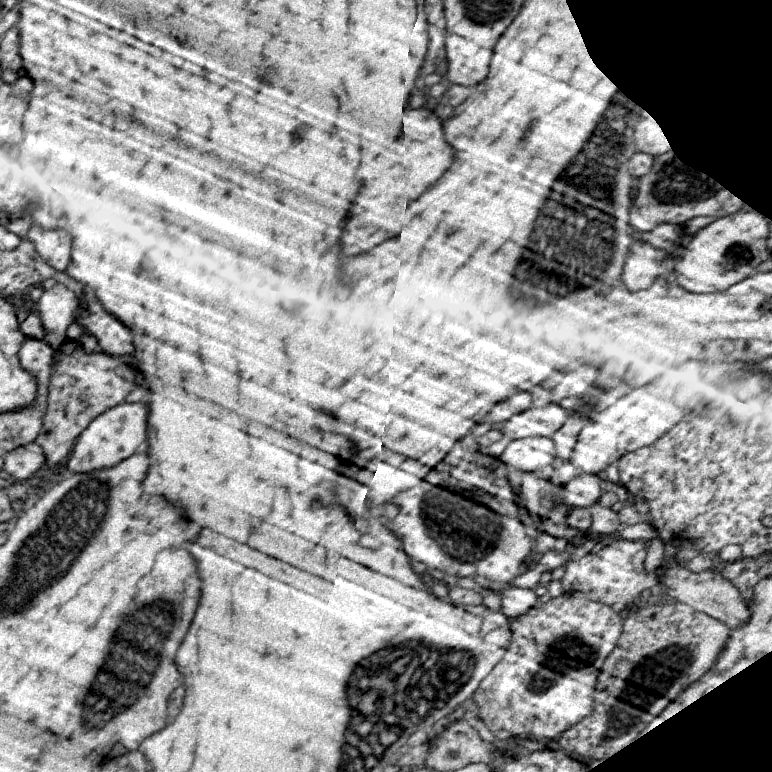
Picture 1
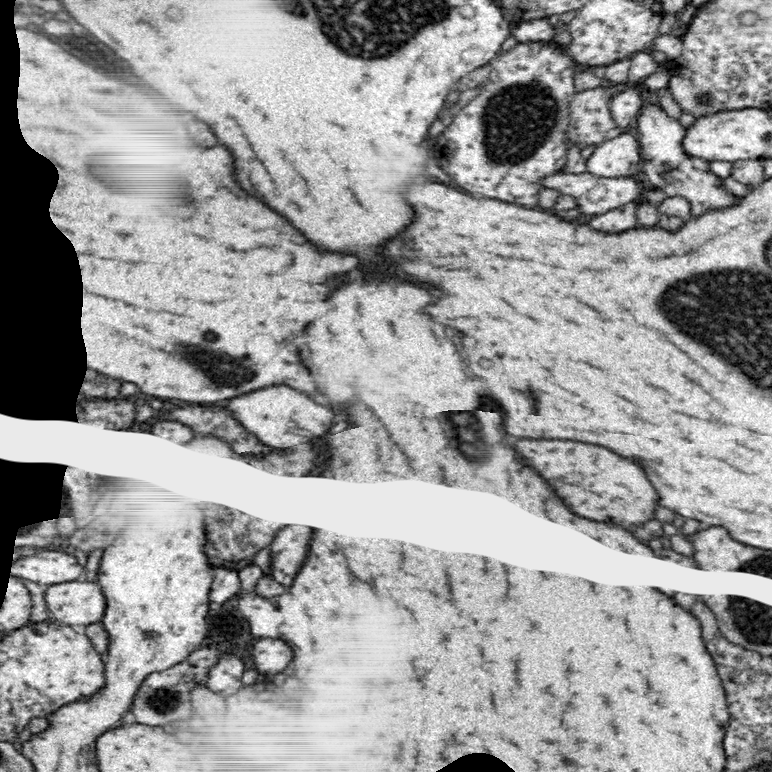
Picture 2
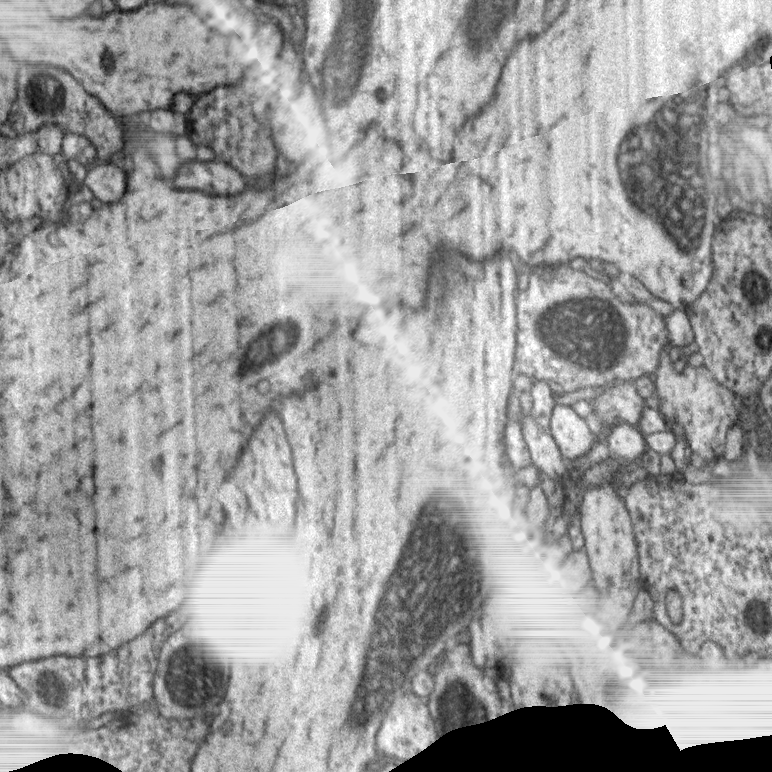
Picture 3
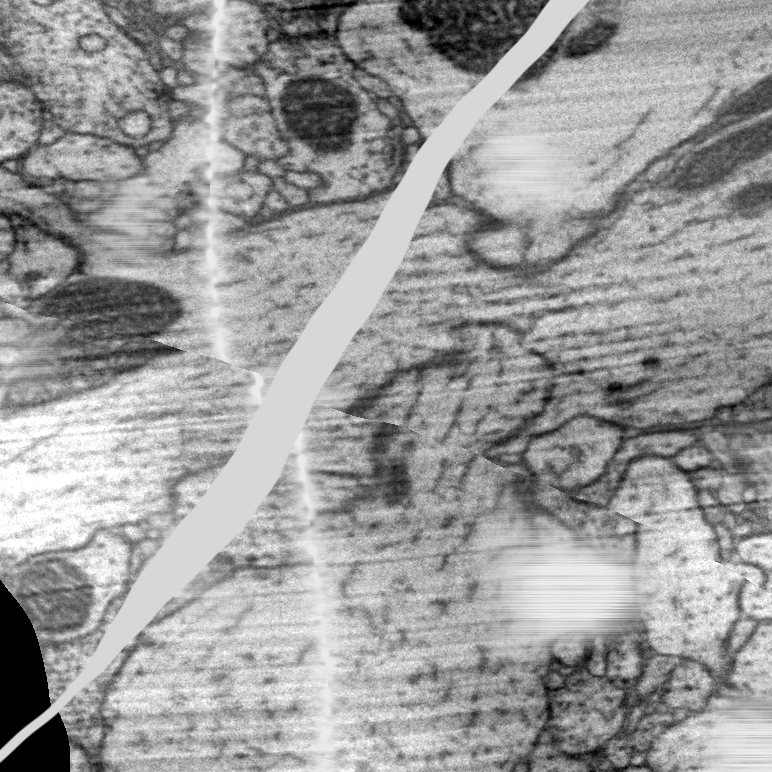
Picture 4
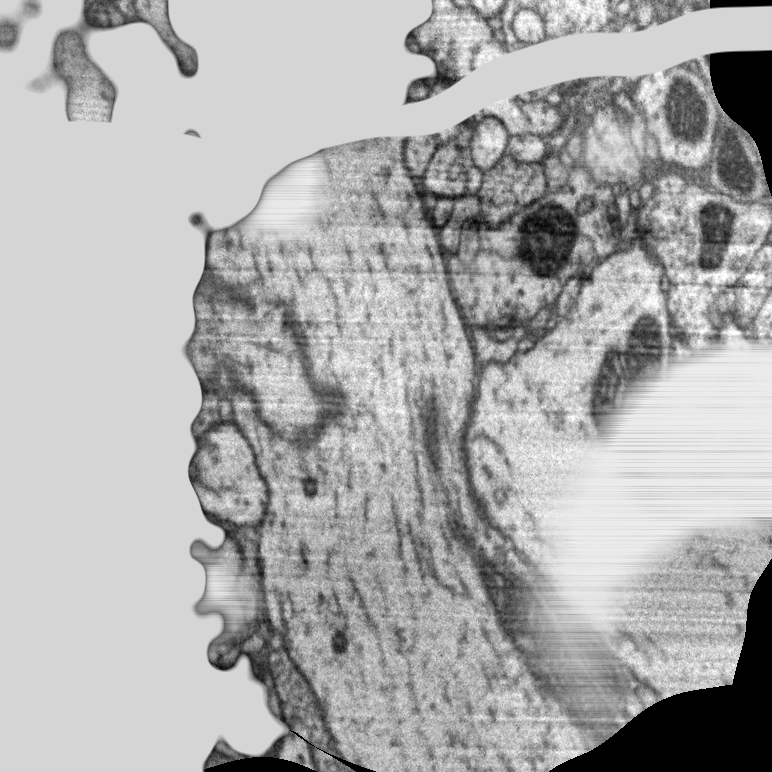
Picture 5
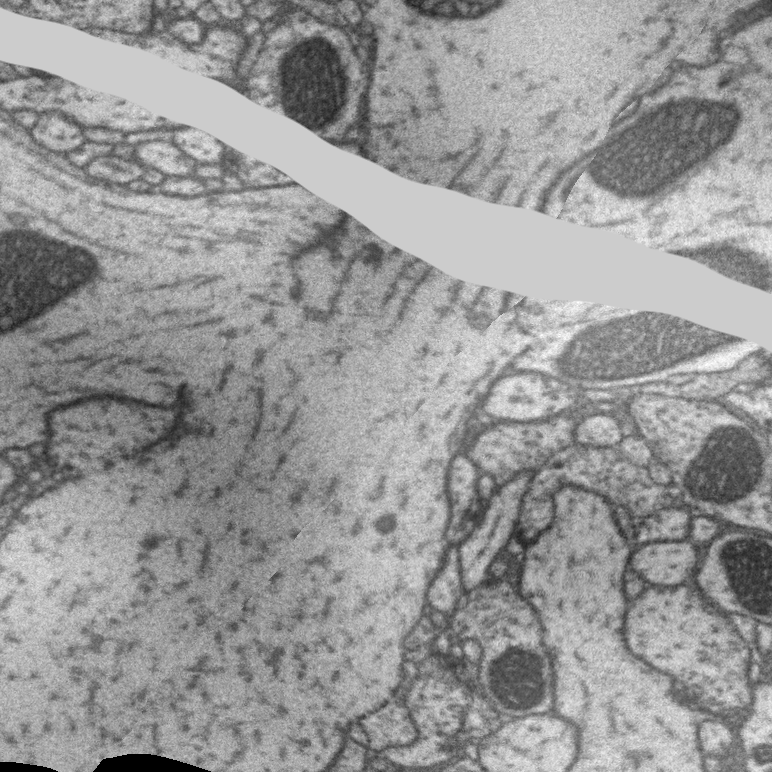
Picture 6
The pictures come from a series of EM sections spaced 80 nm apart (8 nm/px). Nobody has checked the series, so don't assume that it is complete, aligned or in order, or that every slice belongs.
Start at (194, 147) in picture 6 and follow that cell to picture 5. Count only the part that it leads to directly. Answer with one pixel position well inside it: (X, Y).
(489, 139)

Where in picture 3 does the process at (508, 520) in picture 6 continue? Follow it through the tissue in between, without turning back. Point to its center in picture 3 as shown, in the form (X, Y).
(162, 147)

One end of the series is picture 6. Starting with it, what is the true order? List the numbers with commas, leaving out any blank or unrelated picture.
6, 1, 3, 2, 4, 5

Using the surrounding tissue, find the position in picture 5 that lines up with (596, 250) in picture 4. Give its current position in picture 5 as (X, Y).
(431, 509)

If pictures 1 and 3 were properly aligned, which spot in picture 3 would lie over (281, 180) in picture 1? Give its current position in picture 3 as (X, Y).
(182, 422)

